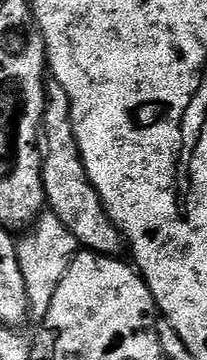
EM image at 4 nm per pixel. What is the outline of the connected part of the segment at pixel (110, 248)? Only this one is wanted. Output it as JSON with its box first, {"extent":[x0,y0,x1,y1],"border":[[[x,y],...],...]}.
{"extent":[40,100,122,255],"border":[[[63,100],[45,104],[44,117],[42,120],[42,160],[40,163],[40,175],[44,184],[44,199],[47,208],[54,214],[60,222],[72,232],[75,239],[85,250],[105,255],[119,254],[122,249],[122,238],[116,224],[108,218],[108,213],[104,210],[104,205],[100,201],[99,195],[94,191],[92,184],[88,182],[88,176],[84,170],[84,165],[80,162],[80,152],[76,149],[76,140],[72,130],[72,118],[68,116],[68,107]]]}

